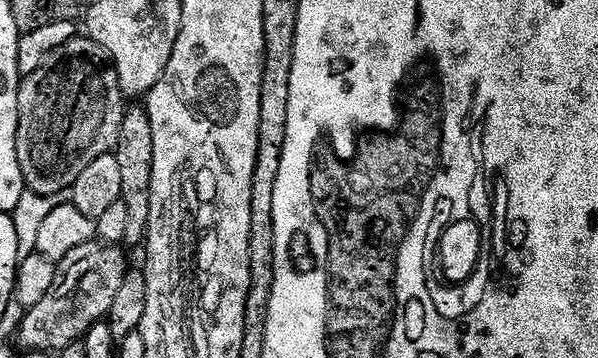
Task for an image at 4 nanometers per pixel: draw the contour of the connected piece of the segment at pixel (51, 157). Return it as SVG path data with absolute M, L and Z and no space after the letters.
M89 36L73 37L60 47L22 82L22 124L24 126L24 149L30 152L24 161L24 172L31 190L51 195L69 190L84 175L88 163L100 159L117 146L118 136L126 118L127 98L118 82L118 70L101 45Z

